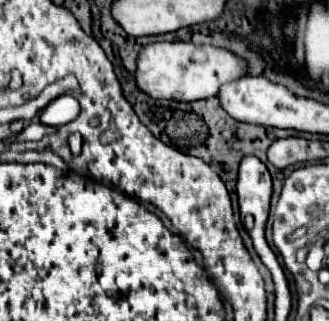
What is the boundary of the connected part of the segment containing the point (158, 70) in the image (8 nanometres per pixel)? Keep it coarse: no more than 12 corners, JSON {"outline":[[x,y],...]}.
{"outline":[[153,42],[137,56],[137,88],[195,102],[245,76],[229,50]]}

